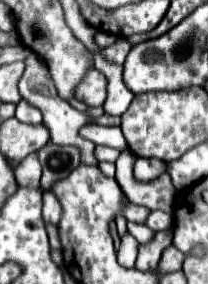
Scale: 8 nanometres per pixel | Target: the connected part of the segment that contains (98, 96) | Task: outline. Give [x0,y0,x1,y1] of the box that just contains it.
[75,70,107,106]

